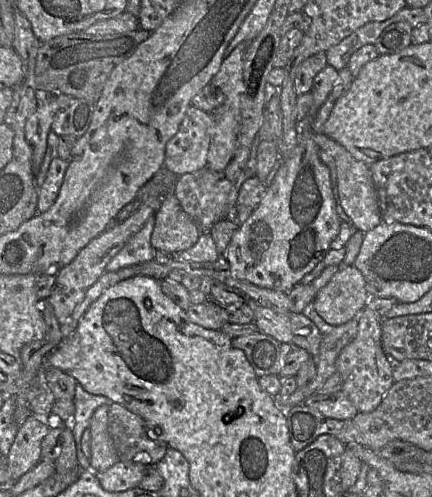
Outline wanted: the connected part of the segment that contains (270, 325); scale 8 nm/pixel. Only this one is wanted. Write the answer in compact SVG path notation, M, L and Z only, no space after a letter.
M252 299L247 303L254 313L259 331L275 338L280 344L295 344L311 356L317 356L321 334L317 326L303 313L279 313L259 305Z

